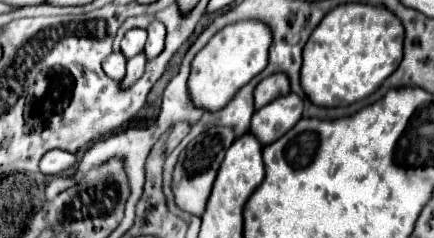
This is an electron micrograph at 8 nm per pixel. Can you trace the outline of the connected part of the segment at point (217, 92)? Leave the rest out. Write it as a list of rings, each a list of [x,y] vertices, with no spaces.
[[[256,20],[236,22],[222,28],[192,60],[192,72],[188,78],[188,94],[192,104],[204,112],[218,112],[224,108],[244,84],[266,68],[270,42],[270,28]]]

